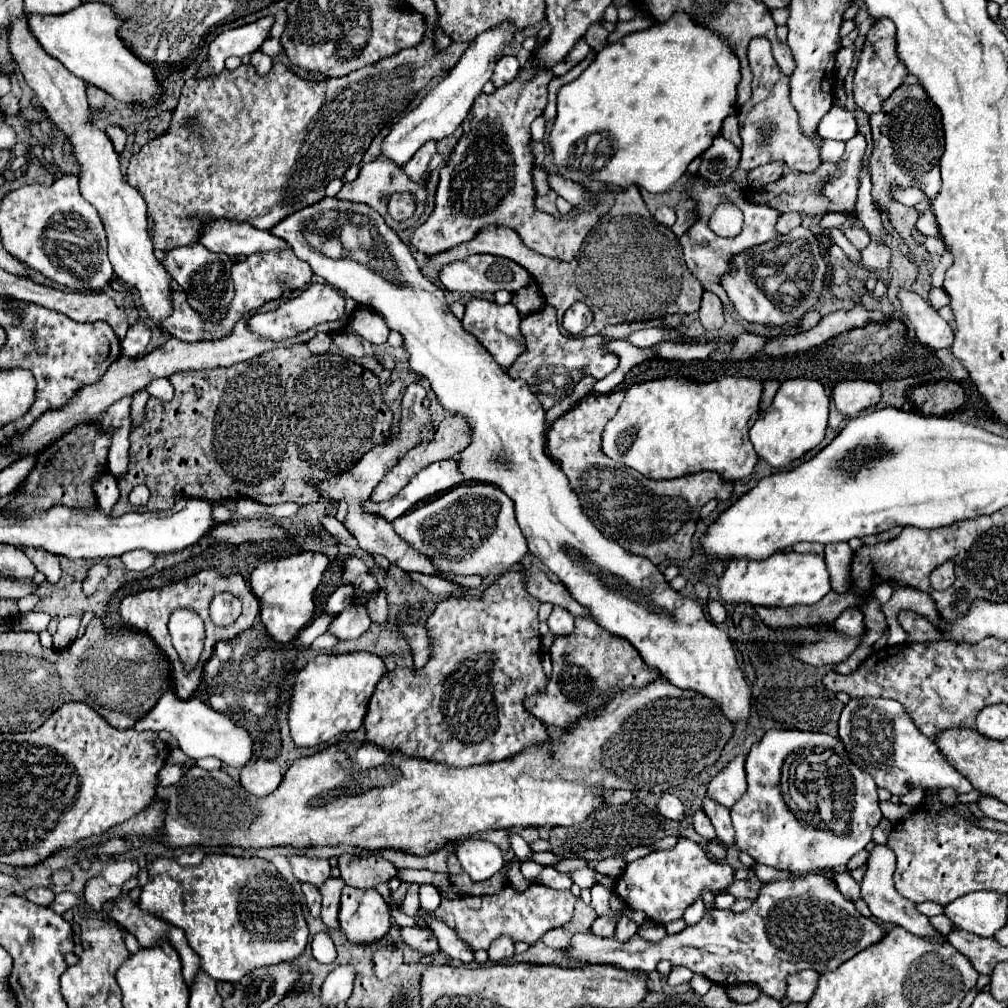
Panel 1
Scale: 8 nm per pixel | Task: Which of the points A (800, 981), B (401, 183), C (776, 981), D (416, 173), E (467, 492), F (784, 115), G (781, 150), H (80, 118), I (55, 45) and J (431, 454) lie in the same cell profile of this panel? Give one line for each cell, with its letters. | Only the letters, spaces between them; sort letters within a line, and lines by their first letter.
A
B
C
D
E
F G
H
I
J

